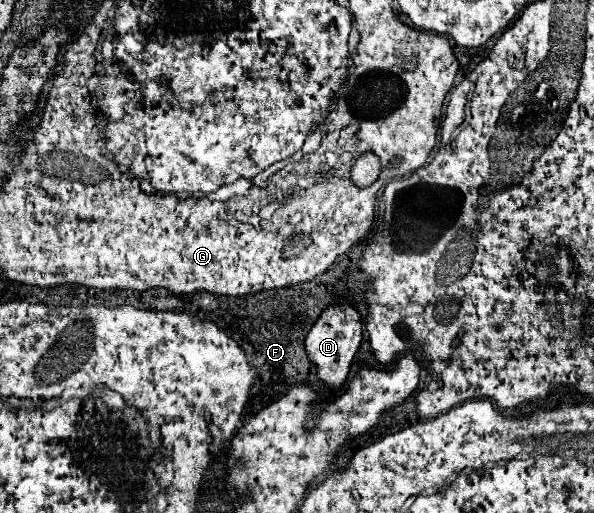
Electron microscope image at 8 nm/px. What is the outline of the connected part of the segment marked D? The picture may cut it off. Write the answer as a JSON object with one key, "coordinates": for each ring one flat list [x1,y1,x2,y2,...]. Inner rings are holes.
{"coordinates":[[339,300,337,304,331,304,321,318,315,322,311,332,305,338,305,350,311,366,315,368,317,378,329,388,329,392,339,390,349,374,349,366,359,350,363,338,363,326,361,326,361,314,351,306,347,300]]}

